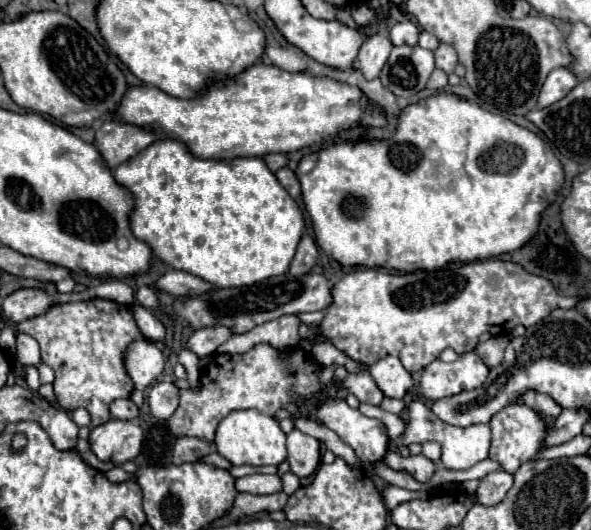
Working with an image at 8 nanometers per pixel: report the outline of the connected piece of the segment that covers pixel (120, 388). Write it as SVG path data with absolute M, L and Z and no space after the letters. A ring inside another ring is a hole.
M104 298L60 302L36 318L16 324L16 330L38 340L42 362L56 372L54 392L58 404L66 410L86 408L92 416L92 426L110 420L108 404L112 400L130 398L134 382L126 372L126 352L132 342L144 340L132 306Z

